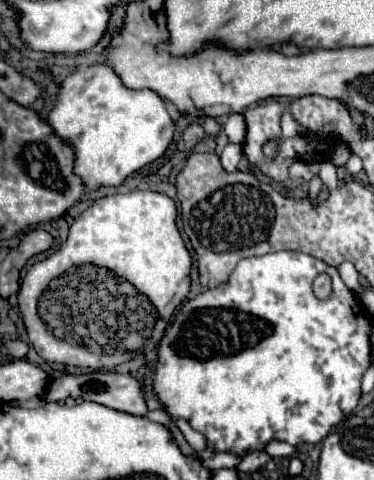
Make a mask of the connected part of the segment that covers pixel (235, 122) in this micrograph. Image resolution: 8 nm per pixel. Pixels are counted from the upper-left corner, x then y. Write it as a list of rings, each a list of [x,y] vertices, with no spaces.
[[[229,115],[225,123],[225,133],[231,143],[241,143],[245,137],[245,119],[241,115]]]

